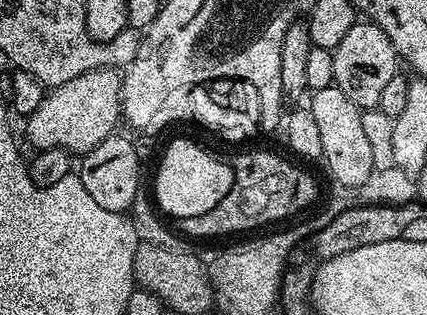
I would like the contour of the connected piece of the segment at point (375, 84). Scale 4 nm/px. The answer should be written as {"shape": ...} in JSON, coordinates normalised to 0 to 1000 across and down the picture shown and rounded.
{"shape":[[[831,67],[824,92],[780,156],[778,232],[782,273],[794,276],[806,308],[824,317],[836,340],[850,346],[883,343],[890,308],[909,257],[934,235],[937,178],[932,159],[909,130],[909,105],[864,67]]]}

